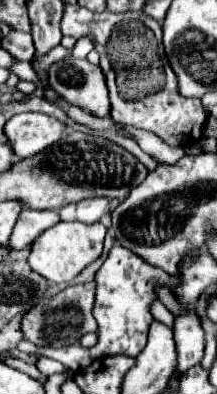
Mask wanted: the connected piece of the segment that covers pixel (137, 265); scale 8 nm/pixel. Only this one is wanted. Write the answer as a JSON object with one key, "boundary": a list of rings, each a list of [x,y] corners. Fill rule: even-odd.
{"boundary":[[[114,246],[108,252],[108,258],[104,260],[102,268],[96,272],[96,284],[98,284],[96,286],[96,304],[94,304],[94,318],[98,322],[98,344],[96,346],[84,348],[80,344],[72,344],[72,346],[62,346],[62,348],[38,348],[38,346],[22,340],[18,348],[24,346],[24,352],[58,360],[74,372],[84,366],[90,366],[100,356],[110,356],[110,354],[138,356],[142,352],[142,348],[146,346],[148,326],[152,322],[150,304],[156,298],[154,288],[156,286],[168,286],[168,288],[176,286],[178,278],[148,264],[144,258],[140,258],[132,250],[128,250],[124,246]]]}

